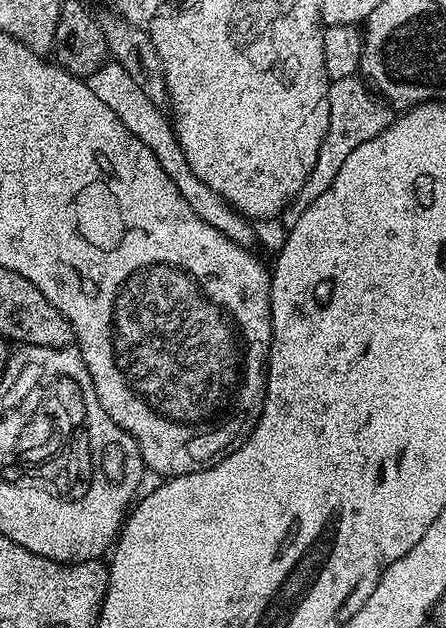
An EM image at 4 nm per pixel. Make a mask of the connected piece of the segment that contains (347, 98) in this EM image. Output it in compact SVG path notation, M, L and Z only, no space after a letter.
M356 76L345 77L342 81L335 81L330 84L327 97L329 101L329 129L327 130L327 136L323 138L319 156L305 181L305 185L299 190L298 197L288 205L287 210L281 216L283 227L290 229L293 225L297 225L297 217L301 217L303 210L309 205L313 205L313 201L317 201L317 197L321 197L333 185L341 165L345 165L345 159L355 149L365 145L370 139L377 137L389 126L389 118L387 119L388 108L372 94L369 87L369 92L367 92L366 86L368 87L368 84L362 78Z

